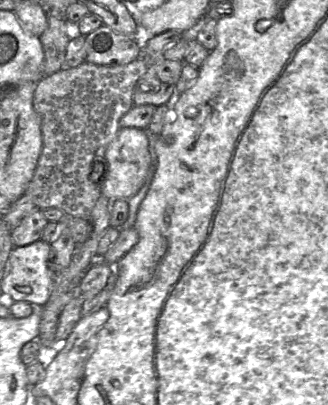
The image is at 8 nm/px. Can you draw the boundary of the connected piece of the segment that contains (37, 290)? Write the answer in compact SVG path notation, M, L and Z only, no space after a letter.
M42 239L28 245L17 246L12 250L7 265L7 273L1 285L3 296L5 296L9 306L14 301L26 301L40 306L44 306L48 302L53 287L54 272L65 269L50 262L51 250L51 243Z

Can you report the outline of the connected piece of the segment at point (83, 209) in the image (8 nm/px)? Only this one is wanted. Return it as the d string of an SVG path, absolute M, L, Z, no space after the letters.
M140 57L128 64L117 66L95 65L84 61L81 65L61 69L37 83L33 97L34 110L41 118L43 147L26 193L11 204L2 216L13 229L34 211L59 208L67 215L91 219L91 214L102 194L102 182L106 173L105 151L120 130L122 117L134 105L133 94L136 84L150 65Z

